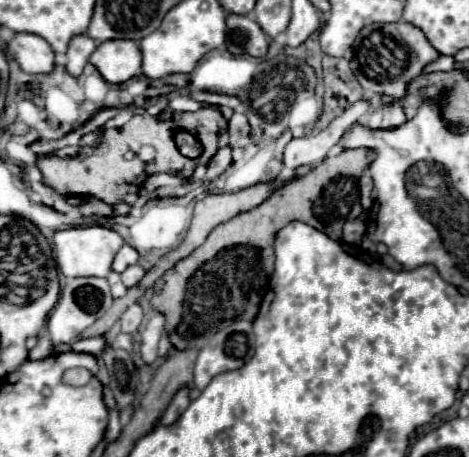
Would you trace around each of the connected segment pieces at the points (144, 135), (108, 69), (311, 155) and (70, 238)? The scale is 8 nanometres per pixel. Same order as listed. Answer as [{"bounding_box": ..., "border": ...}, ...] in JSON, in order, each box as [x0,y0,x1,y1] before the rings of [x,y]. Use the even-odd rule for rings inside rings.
[{"bounding_box":[38,111,210,205],"border":[[[164,111],[160,117],[150,117],[148,113],[142,115],[134,115],[130,123],[124,125],[124,129],[118,129],[114,133],[104,133],[104,141],[94,147],[92,151],[84,151],[74,159],[60,159],[56,155],[44,157],[38,161],[38,167],[44,175],[44,183],[50,185],[54,191],[58,191],[60,195],[80,195],[80,197],[96,197],[108,205],[116,205],[124,199],[126,193],[138,193],[140,187],[132,187],[132,161],[128,161],[126,165],[126,157],[128,153],[132,153],[132,147],[142,147],[144,143],[152,145],[156,149],[156,167],[152,165],[144,165],[142,169],[142,177],[154,175],[154,173],[172,173],[178,175],[182,179],[190,179],[196,165],[204,163],[210,153],[206,153],[200,159],[188,159],[184,157],[176,143],[174,143],[174,129],[180,129],[186,125],[178,125],[176,123],[176,115],[168,115],[168,111]],[[128,169],[128,171],[126,171]]]},{"bounding_box":[90,39,142,85],"border":[[[116,39],[102,43],[90,57],[90,63],[108,83],[114,85],[126,83],[128,79],[142,73],[140,47],[132,39]]]},{"bounding_box":[284,101,370,169],"border":[[[360,101],[346,109],[340,117],[336,117],[324,131],[306,135],[300,139],[292,139],[284,149],[284,165],[290,169],[318,165],[328,155],[332,147],[336,147],[342,135],[370,109],[368,101]]]},{"bounding_box":[54,227,138,277],"border":[[[72,227],[72,229],[54,233],[56,263],[58,263],[58,269],[66,277],[90,277],[90,275],[92,277],[108,277],[110,265],[112,265],[112,271],[118,271],[118,273],[122,273],[130,265],[136,265],[138,251],[132,249],[130,245],[124,245],[124,247],[122,245],[124,245],[122,237],[116,231],[104,229],[104,227]],[[114,255],[116,255],[116,259],[114,259]]]}]

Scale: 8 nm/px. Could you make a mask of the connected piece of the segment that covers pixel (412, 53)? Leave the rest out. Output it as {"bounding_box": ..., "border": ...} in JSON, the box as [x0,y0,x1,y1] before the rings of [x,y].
{"bounding_box":[354,23,440,103],"border":[[[374,23],[360,31],[358,39],[354,41],[354,59],[358,61],[356,79],[358,83],[372,93],[392,95],[396,101],[404,103],[406,99],[406,85],[412,81],[420,71],[434,63],[440,53],[428,43],[424,33],[410,23]]]}

